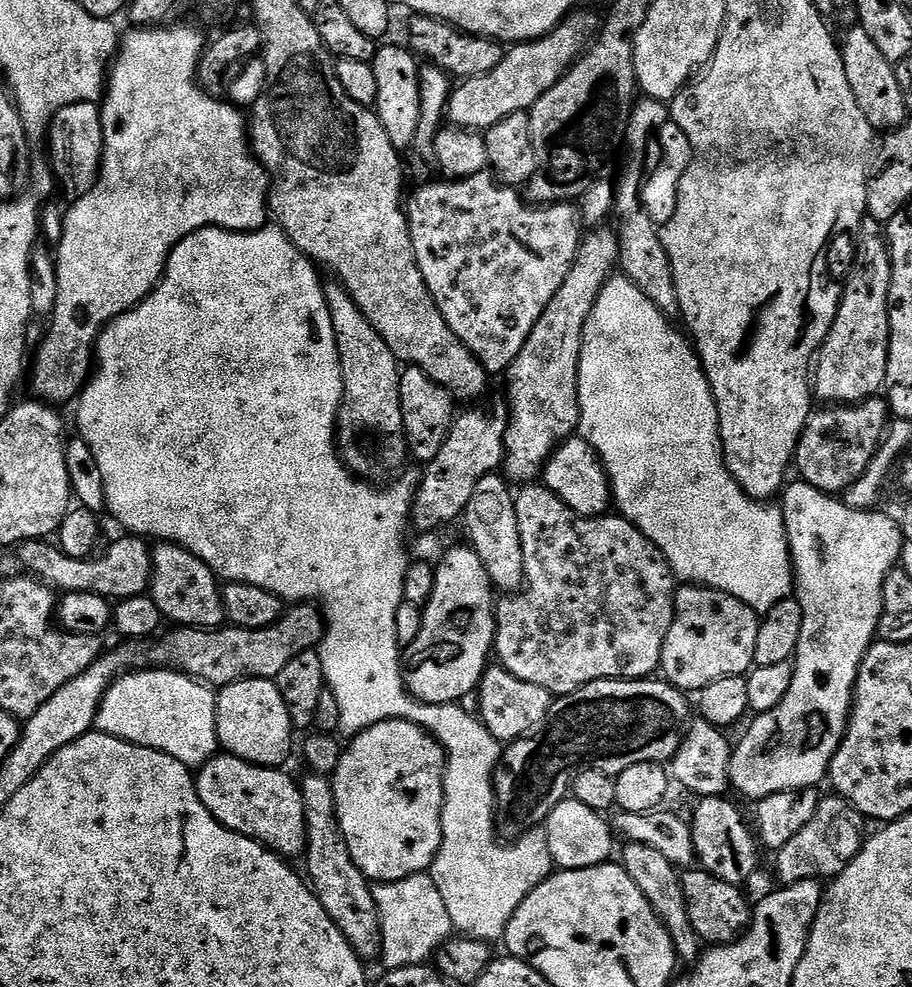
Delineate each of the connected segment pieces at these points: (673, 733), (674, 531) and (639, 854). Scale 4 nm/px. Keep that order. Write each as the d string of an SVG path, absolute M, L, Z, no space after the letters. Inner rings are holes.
M663 678L595 680L574 690L574 694L555 697L543 724L535 732L521 740L513 740L503 749L494 777L499 815L503 819L505 816L508 820L516 820L520 830L535 828L543 825L551 811L569 795L572 777L579 769L602 770L614 778L638 762L652 760L655 764L667 765L688 731L693 712L689 697Z
M623 274L613 275L612 279L608 280L598 294L598 302L594 302L594 310L590 310L588 321L584 327L584 337L580 343L580 369L578 370L578 402L580 403L580 426L578 429L579 435L583 436L586 442L590 442L590 446L594 446L594 450L600 456L601 462L604 464L604 469L608 472L608 480L612 484L612 499L614 508L619 515L626 517L631 524L638 526L638 530L642 530L642 534L646 534L646 538L650 538L650 542L654 542L654 546L658 546L658 550L662 550L662 554L666 554L668 564L672 568L672 575L677 581L687 582L689 584L699 584L705 588L713 588L719 592L730 594L734 598L738 598L746 606L753 608L758 614L769 612L771 608L778 602L789 599L794 592L794 569L792 566L792 551L788 548L788 535L786 534L786 526L784 525L784 511L775 503L756 500L752 496L748 496L744 492L744 487L732 477L730 470L724 461L724 447L722 446L722 438L720 437L720 419L718 418L718 406L716 399L712 393L712 387L708 381L708 376L704 372L704 368L700 364L700 357L696 354L696 349L690 343L689 337L685 335L679 327L678 329L672 325L673 321L664 315L662 310L658 310L658 306L654 306L654 302L650 302L650 298L646 298L646 294L642 294L642 290L638 290L638 286L634 286L629 282Z
M628 842L623 845L620 856L618 852L618 863L634 878L634 886L642 890L646 902L656 911L656 917L664 923L664 929L670 934L672 939L672 950L676 953L677 961L688 963L688 966L695 965L700 959L702 951L702 941L699 934L690 926L690 914L686 910L686 894L682 894L681 873L677 865L670 862L658 850L649 848L646 844L635 844Z

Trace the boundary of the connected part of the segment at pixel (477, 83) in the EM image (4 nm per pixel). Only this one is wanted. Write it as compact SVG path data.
M576 10L565 16L555 30L547 32L538 40L526 40L522 44L511 45L505 51L502 62L498 62L498 66L494 66L494 70L490 70L490 74L471 76L470 79L457 83L451 89L451 96L448 100L447 123L453 128L487 130L498 122L502 122L502 118L506 118L510 114L531 110L534 102L538 102L538 98L542 98L542 94L546 94L546 90L554 87L563 78L564 73L584 55L598 31L598 16L596 20L594 13L580 11Z

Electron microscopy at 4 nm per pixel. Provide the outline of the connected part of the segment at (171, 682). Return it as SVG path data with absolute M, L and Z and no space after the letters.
M133 670L113 682L96 711L95 727L107 736L170 754L178 762L199 766L217 751L216 692L175 670Z

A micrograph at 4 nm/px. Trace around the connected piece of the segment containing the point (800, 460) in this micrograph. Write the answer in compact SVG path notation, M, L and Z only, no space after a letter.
M879 395L860 400L857 404L824 406L813 411L800 435L796 447L794 468L799 479L810 482L829 494L843 494L870 466L880 441L890 428L890 409L887 399Z

